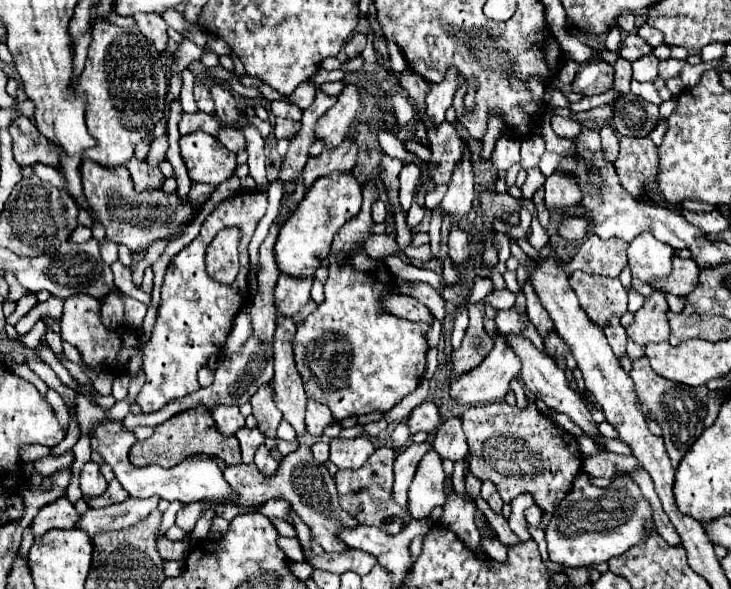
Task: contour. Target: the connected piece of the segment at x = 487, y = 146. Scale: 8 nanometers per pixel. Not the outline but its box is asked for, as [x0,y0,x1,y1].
[482,112,504,158]

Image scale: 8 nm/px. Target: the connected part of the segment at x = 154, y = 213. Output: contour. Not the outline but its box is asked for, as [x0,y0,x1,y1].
[80,160,202,254]

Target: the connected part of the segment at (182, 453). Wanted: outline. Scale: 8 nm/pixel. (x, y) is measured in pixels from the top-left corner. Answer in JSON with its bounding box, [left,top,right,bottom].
[130,408,242,468]

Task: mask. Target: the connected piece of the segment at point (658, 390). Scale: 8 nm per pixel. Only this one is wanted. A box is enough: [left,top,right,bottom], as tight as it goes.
[630,356,708,468]

